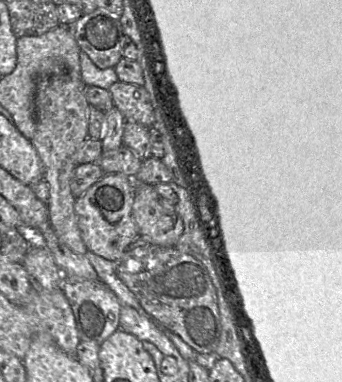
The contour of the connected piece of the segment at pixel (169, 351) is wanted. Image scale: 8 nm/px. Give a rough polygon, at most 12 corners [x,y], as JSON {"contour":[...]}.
{"contour":[[121,306],[119,329],[154,344],[164,356],[182,358],[148,316]]}

